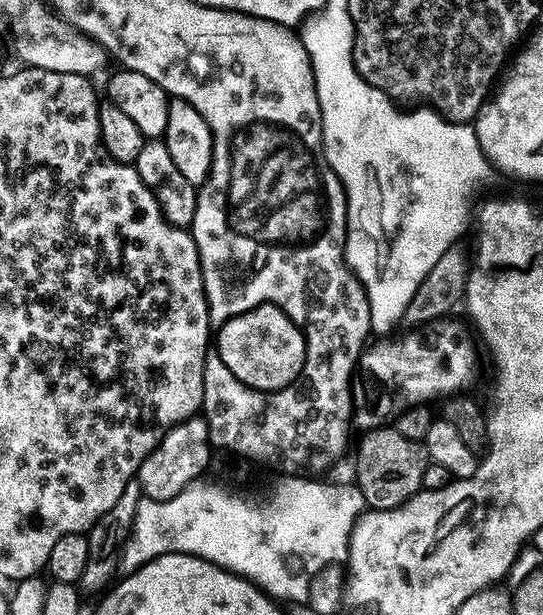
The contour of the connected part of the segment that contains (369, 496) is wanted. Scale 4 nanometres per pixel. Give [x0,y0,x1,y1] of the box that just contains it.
[354,424,429,510]

